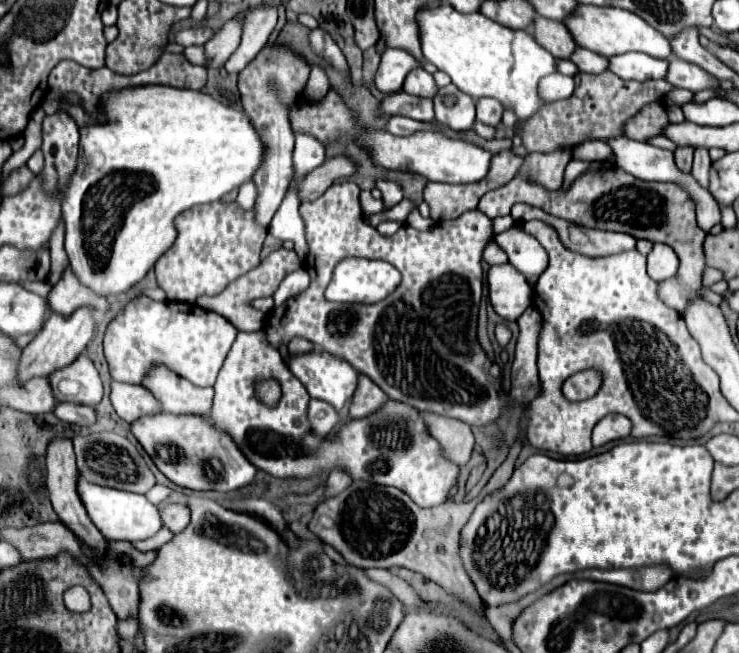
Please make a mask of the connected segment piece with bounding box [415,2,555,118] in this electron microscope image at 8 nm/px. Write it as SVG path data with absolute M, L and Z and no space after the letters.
M443 2L437 8L425 8L415 14L417 28L419 28L419 38L421 38L421 48L425 60L435 64L439 70L447 72L453 80L453 84L471 94L475 100L483 96L497 98L505 108L511 106L517 114L517 118L529 118L541 108L541 100L537 96L537 84L543 76L555 72L555 58L535 42L535 38L525 32L525 30L511 30L503 24L497 24L489 20L487 16L473 12L473 14L461 14L451 4Z

